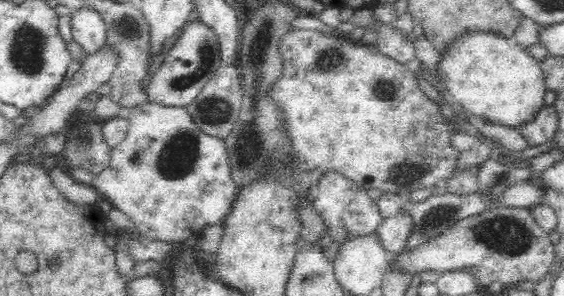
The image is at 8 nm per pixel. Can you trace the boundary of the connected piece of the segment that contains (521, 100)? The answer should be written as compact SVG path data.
M470 31L462 36L442 54L442 59L437 65L448 93L462 105L466 113L492 125L518 129L534 122L534 119L537 119L542 112L544 95L548 90L540 61L534 59L526 49L518 46L512 36L504 38L494 32L484 31Z

